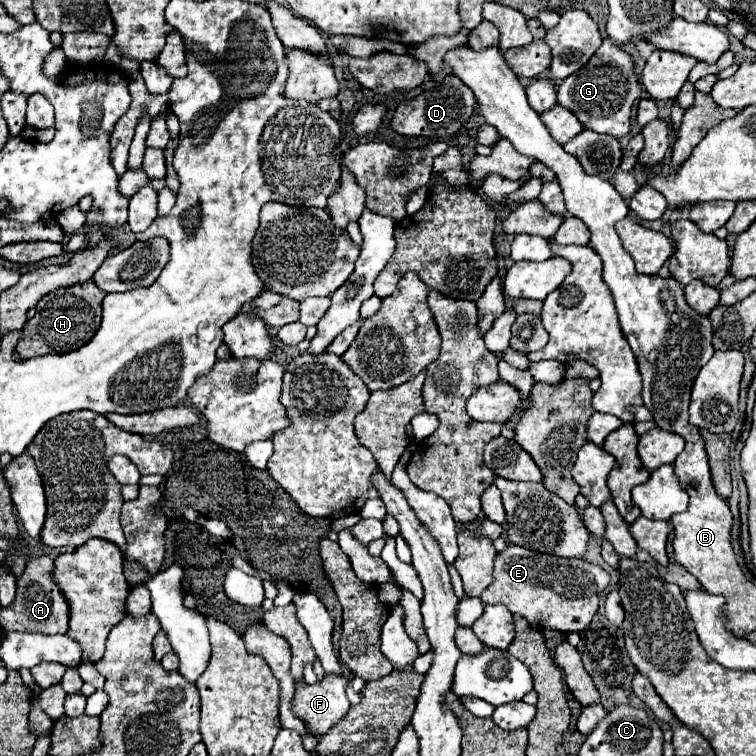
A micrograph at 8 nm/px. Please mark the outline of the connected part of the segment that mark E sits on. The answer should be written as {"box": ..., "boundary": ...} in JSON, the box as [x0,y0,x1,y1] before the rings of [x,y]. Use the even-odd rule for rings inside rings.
{"box":[482,544,610,632],"boundary":[[[508,544],[494,564],[494,580],[482,592],[484,604],[504,604],[512,614],[520,614],[532,628],[552,628],[558,632],[582,632],[594,618],[600,594],[610,584],[610,576],[586,560],[564,560]]]}

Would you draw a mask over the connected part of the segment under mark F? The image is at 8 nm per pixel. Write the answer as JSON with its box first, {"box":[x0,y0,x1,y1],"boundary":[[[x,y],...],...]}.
{"box":[292,674,350,738],"boundary":[[[326,674],[320,682],[296,682],[292,712],[302,720],[308,734],[320,738],[348,714],[350,702],[346,698],[348,680],[340,674]]]}

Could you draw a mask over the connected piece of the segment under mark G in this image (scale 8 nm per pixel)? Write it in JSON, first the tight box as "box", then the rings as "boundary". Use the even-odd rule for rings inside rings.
{"box":[558,38,642,138],"boundary":[[[604,38],[602,46],[594,52],[588,64],[558,86],[558,104],[570,110],[588,130],[622,138],[630,132],[632,104],[636,98],[640,98],[640,92],[642,88],[638,82],[634,58],[616,46],[610,38]]]}

